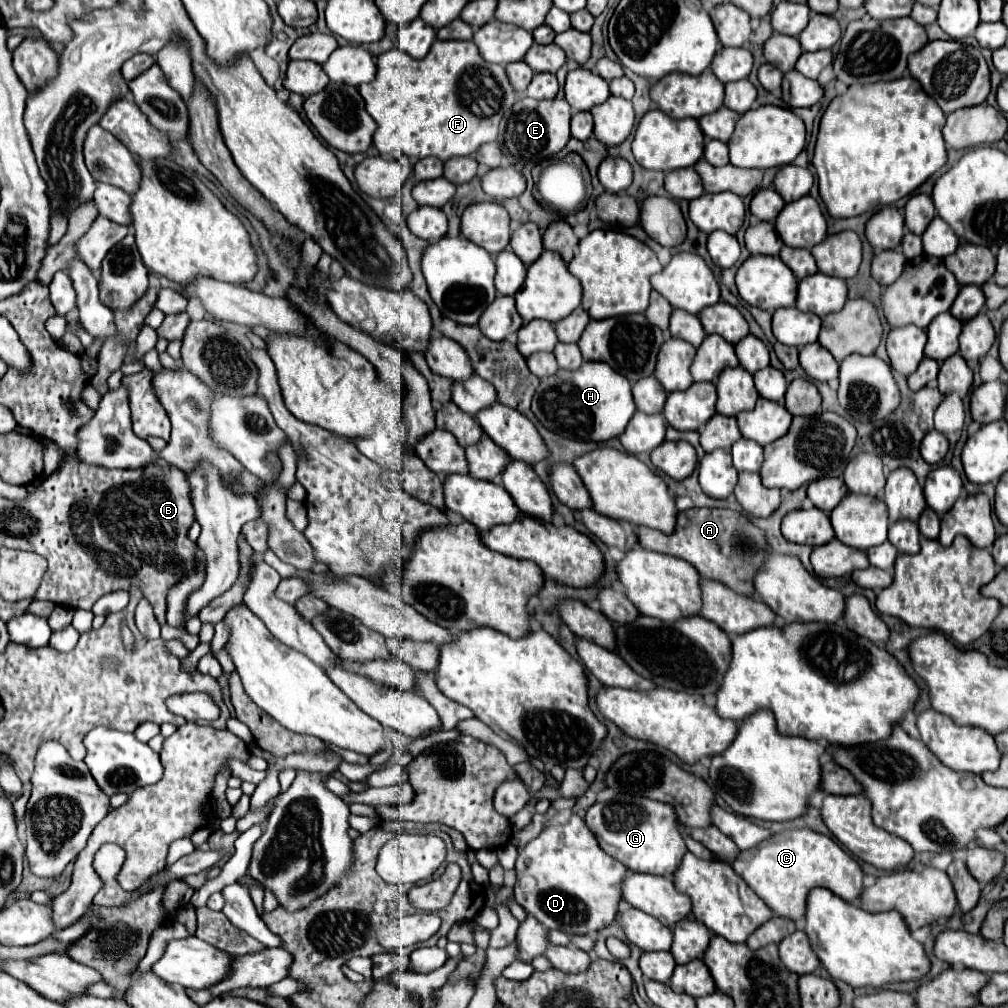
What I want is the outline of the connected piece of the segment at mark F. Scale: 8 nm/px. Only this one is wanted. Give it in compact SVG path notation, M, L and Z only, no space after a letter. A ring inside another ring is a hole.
M435 41L425 59L415 61L401 49L391 49L377 57L377 77L371 83L359 87L367 113L375 119L377 131L373 145L381 155L401 151L411 159L423 159L429 155L447 161L451 157L467 157L479 149L479 145L497 141L497 127L505 111L515 103L515 91L507 79L503 65L493 65L479 57L473 41Z

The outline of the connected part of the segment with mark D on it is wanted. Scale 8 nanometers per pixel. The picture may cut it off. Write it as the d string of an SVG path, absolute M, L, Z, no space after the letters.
M573 813L565 825L549 825L521 847L515 871L515 901L529 915L547 929L559 929L567 935L587 935L613 923L627 867L599 849L585 821Z

